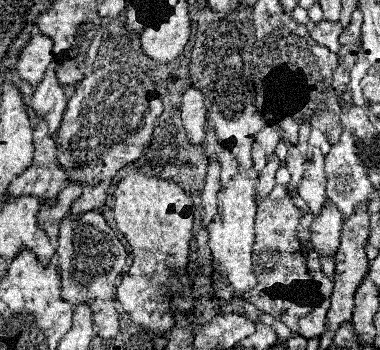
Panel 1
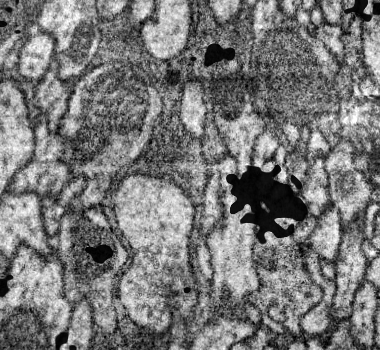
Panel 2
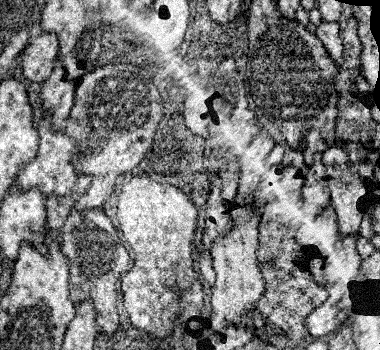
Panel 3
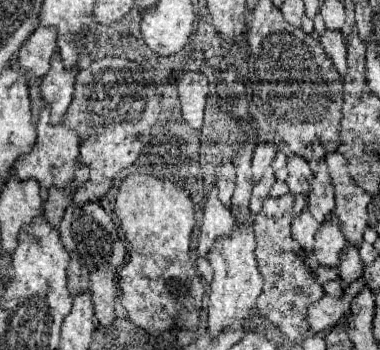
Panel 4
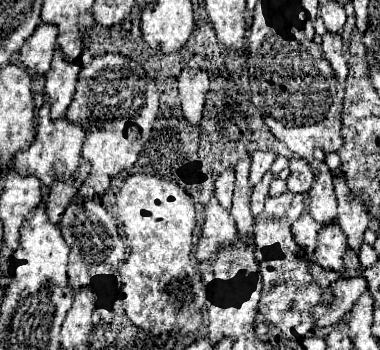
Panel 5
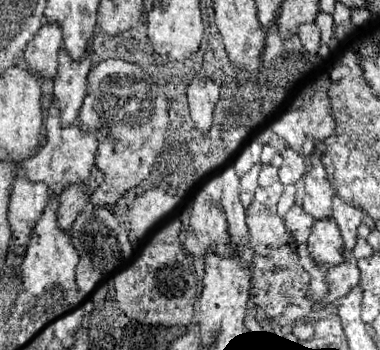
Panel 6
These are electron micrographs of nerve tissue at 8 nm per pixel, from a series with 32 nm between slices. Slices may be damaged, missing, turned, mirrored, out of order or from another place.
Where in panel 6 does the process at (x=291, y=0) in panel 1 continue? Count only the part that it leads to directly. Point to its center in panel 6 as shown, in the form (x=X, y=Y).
(x=310, y=35)

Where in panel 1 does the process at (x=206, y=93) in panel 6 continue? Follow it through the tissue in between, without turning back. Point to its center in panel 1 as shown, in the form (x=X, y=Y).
(x=194, y=113)

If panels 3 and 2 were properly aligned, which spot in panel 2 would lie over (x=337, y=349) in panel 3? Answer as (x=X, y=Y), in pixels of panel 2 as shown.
(x=334, y=345)

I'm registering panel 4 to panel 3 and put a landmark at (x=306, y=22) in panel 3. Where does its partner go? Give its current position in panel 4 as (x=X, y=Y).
(x=309, y=26)

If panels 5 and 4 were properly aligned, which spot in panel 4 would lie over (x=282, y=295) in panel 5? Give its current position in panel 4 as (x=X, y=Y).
(x=282, y=295)

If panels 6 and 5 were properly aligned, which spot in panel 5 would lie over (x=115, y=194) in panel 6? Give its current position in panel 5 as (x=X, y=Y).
(x=103, y=180)

